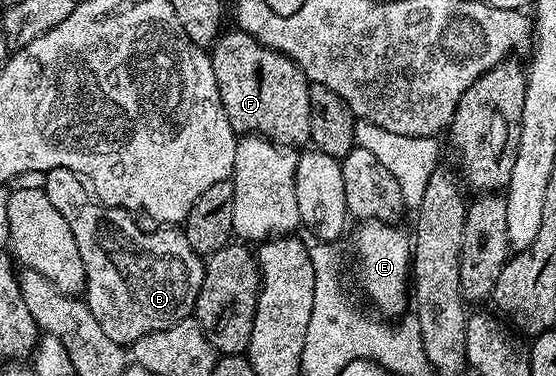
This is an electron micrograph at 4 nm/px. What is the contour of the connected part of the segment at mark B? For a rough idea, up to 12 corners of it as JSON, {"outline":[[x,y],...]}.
{"outline":[[66,168],[47,172],[83,299],[131,346],[194,315],[205,277],[180,227],[144,232]]}

